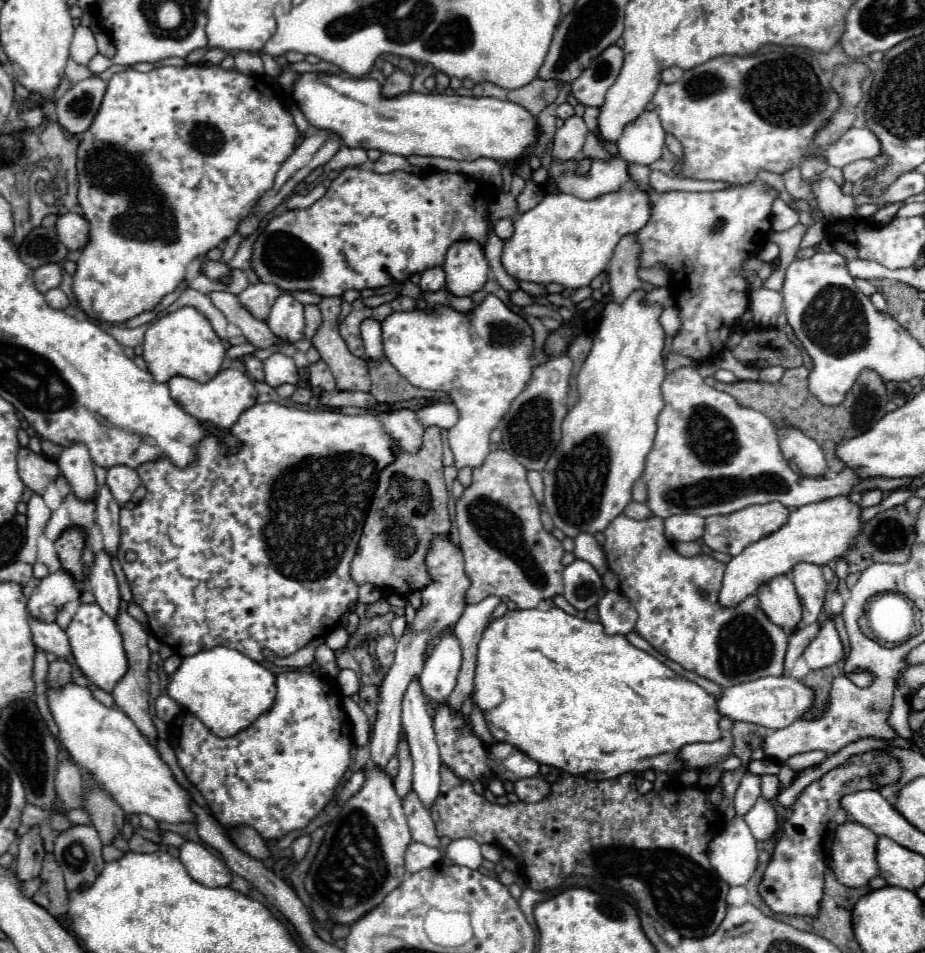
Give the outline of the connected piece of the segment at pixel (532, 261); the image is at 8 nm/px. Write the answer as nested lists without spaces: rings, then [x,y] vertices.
[[[617,191],[591,201],[567,193],[547,193],[541,203],[513,219],[513,235],[505,239],[501,263],[519,281],[561,283],[567,289],[589,285],[613,255],[617,241],[627,233],[637,233],[651,215],[649,197],[643,191]]]

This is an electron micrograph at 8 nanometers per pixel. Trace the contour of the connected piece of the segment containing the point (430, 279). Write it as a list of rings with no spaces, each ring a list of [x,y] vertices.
[[[431,267],[421,273],[421,291],[439,291],[445,287],[445,271],[441,267]]]

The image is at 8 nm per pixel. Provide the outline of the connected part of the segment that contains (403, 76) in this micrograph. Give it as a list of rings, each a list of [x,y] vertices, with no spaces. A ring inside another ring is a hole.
[[[395,69],[389,77],[387,77],[387,83],[383,85],[383,95],[387,97],[395,97],[395,95],[401,95],[401,93],[409,93],[411,91],[411,73],[405,73],[401,69]]]

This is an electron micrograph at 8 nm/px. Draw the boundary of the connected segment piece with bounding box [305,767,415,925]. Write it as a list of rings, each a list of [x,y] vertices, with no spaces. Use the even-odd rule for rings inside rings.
[[[369,767],[365,773],[365,785],[343,803],[305,879],[305,889],[313,901],[319,903],[337,925],[353,925],[363,913],[375,909],[391,889],[403,883],[403,855],[407,845],[415,843],[391,777],[377,767]]]

